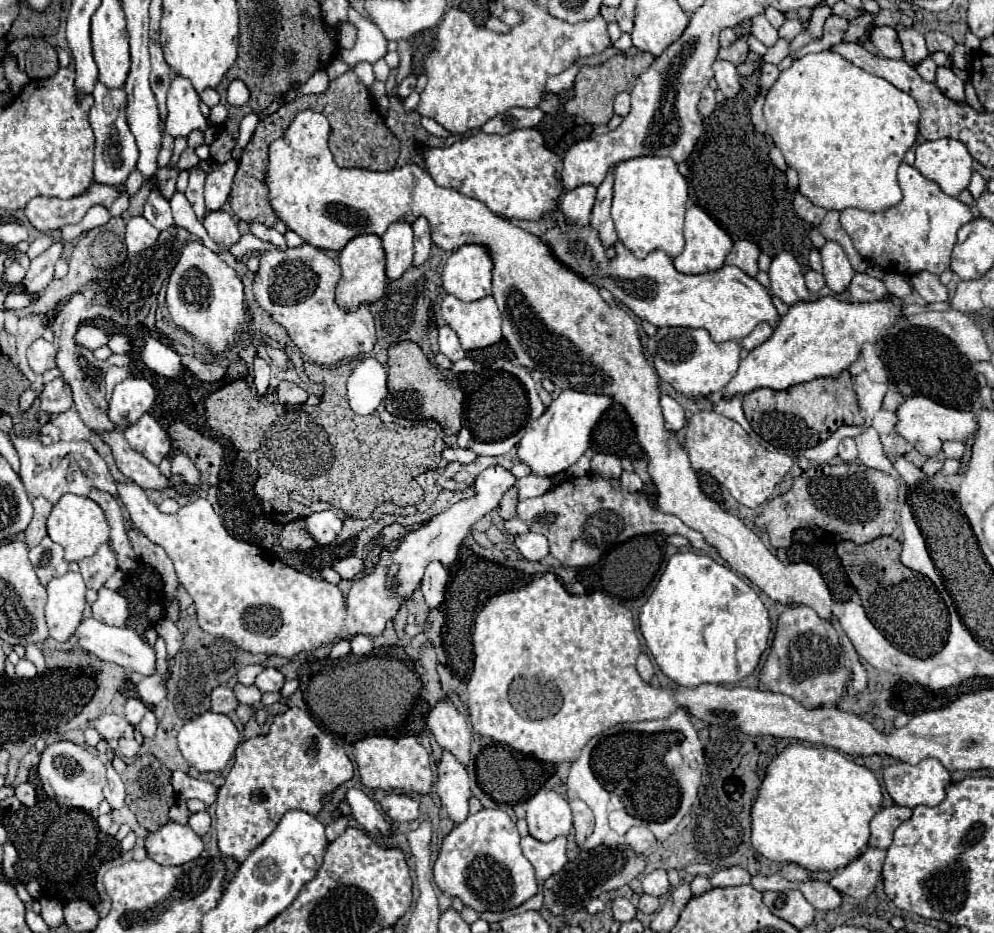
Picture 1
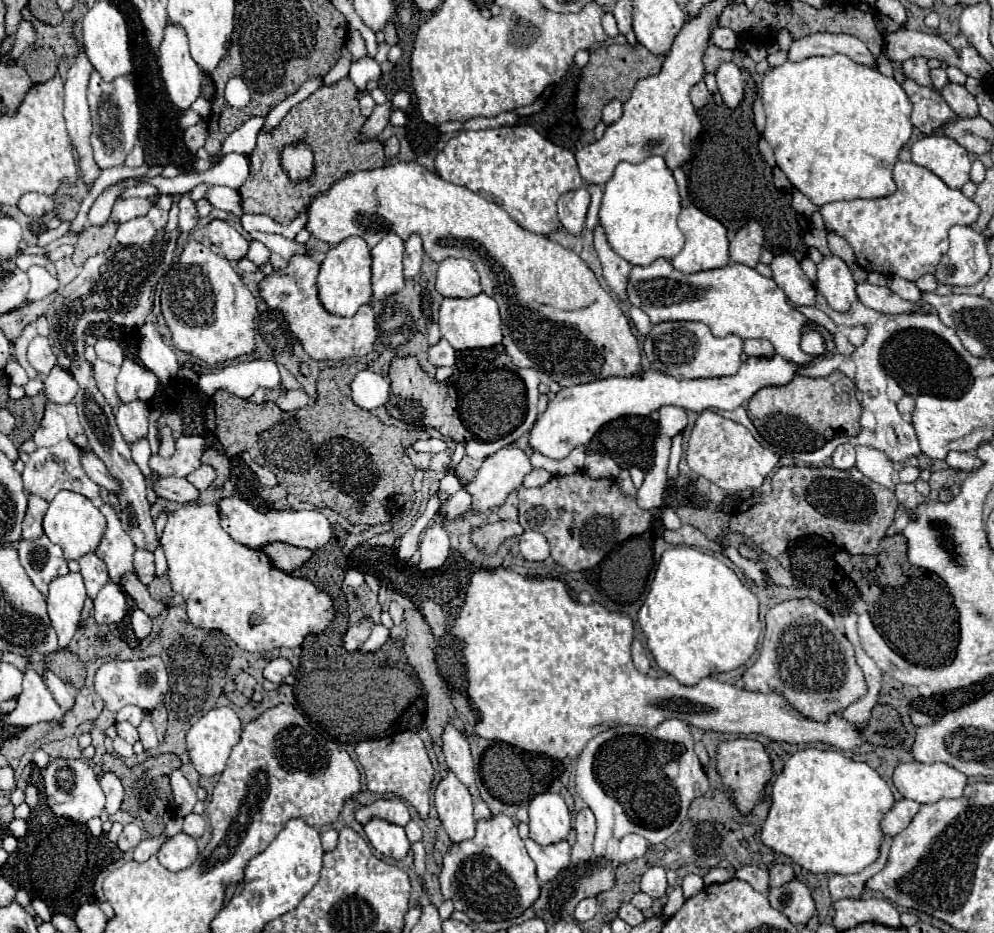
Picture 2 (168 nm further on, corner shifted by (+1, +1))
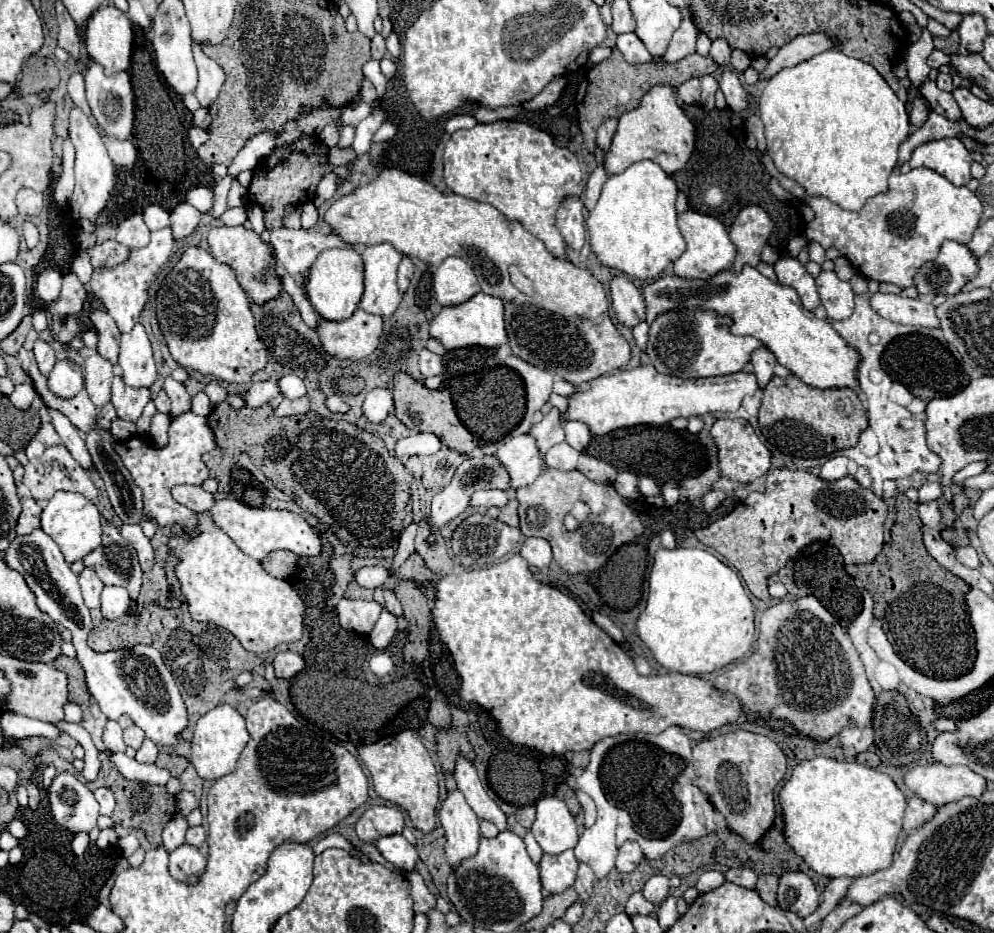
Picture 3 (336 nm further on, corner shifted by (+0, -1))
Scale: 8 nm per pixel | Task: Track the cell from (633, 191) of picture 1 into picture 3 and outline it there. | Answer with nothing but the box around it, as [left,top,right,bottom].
[583,161,685,281]

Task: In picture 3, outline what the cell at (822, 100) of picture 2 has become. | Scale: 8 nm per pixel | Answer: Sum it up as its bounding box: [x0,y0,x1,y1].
[761,49,909,211]

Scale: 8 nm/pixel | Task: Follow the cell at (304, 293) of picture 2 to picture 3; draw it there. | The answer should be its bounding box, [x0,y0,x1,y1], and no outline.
[317,309,383,359]

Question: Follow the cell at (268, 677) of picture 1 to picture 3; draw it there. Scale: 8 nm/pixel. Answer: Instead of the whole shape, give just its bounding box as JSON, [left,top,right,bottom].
[273,651,305,679]

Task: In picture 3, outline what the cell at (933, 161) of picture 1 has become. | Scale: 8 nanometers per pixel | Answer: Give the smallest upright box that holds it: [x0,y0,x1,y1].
[909,137,973,185]

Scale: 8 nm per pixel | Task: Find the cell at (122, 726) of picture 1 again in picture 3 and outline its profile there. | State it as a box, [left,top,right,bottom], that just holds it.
[125,725,145,749]

